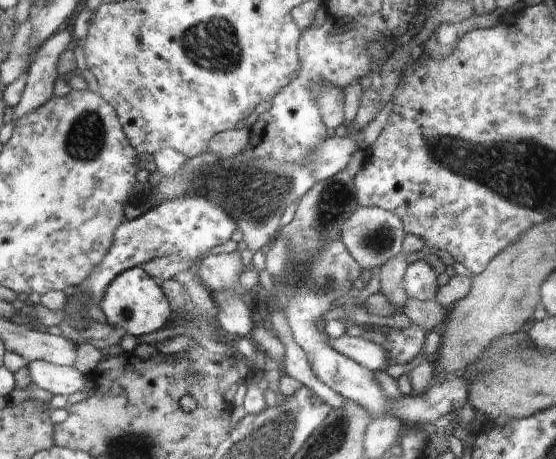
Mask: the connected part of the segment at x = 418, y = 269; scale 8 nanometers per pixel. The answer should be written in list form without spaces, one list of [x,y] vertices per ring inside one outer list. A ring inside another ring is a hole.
[[[425,259],[409,264],[404,279],[407,296],[421,301],[434,301],[439,289],[436,277],[434,269]]]

